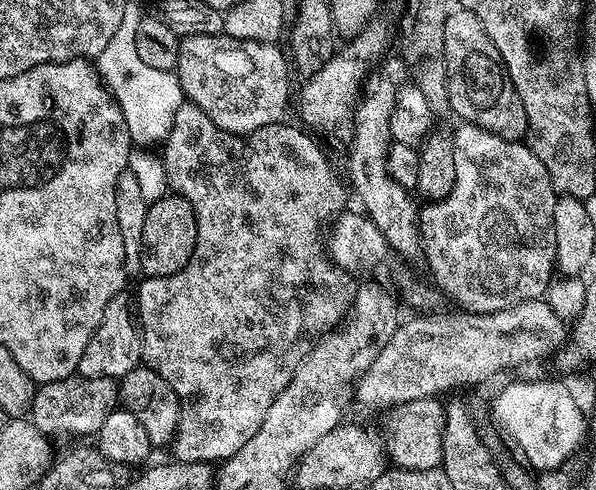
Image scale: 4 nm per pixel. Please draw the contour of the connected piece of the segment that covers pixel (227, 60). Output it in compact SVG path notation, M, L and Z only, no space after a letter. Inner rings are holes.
M198 31L181 40L174 72L185 98L210 115L218 128L227 133L247 135L285 120L292 85L288 82L290 61L280 47L276 43L239 41L227 35Z

